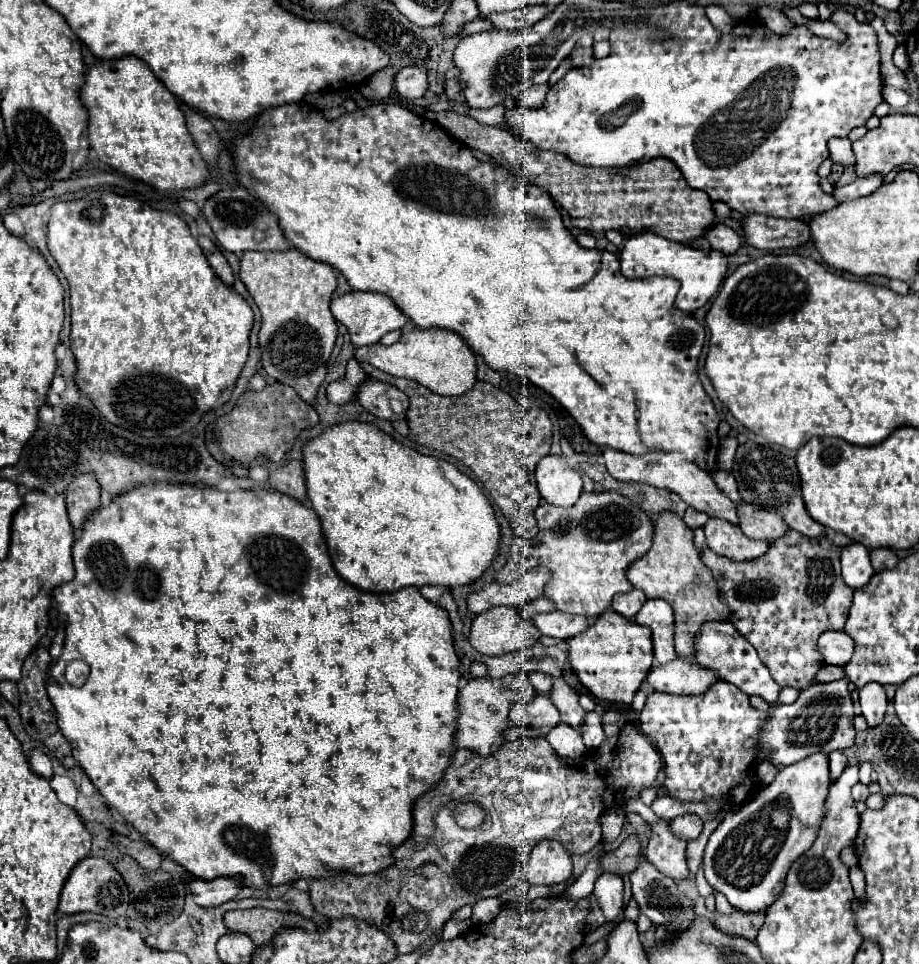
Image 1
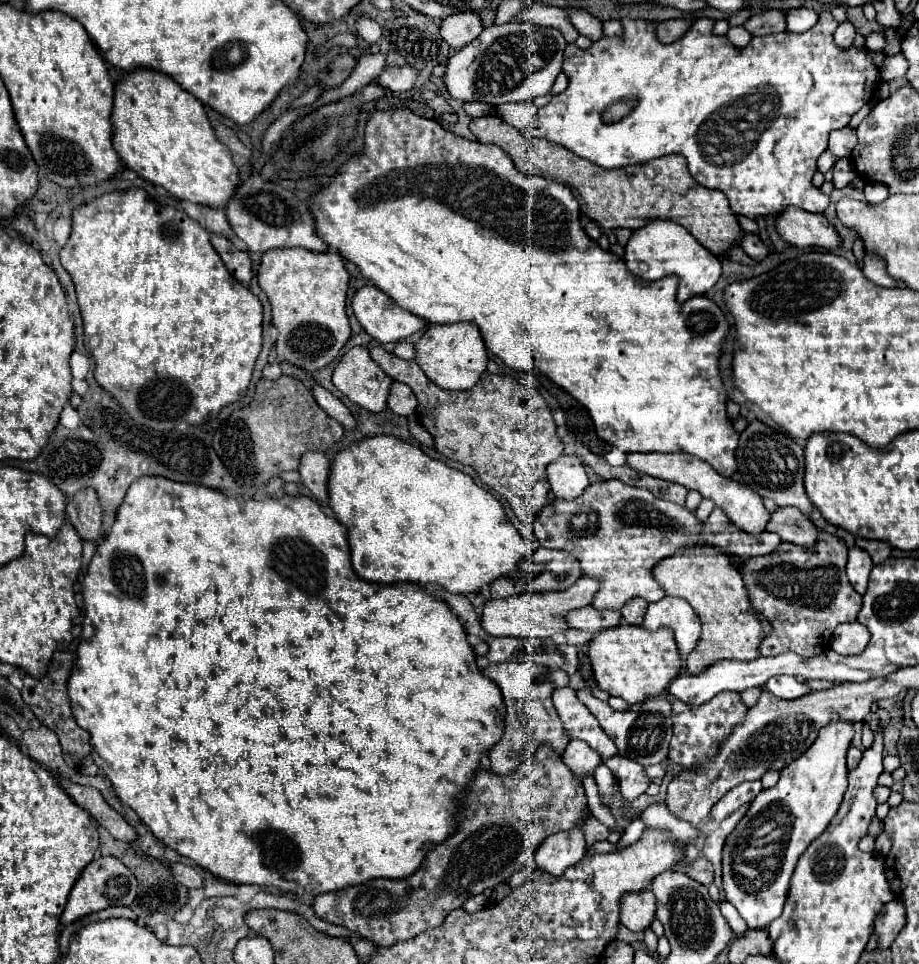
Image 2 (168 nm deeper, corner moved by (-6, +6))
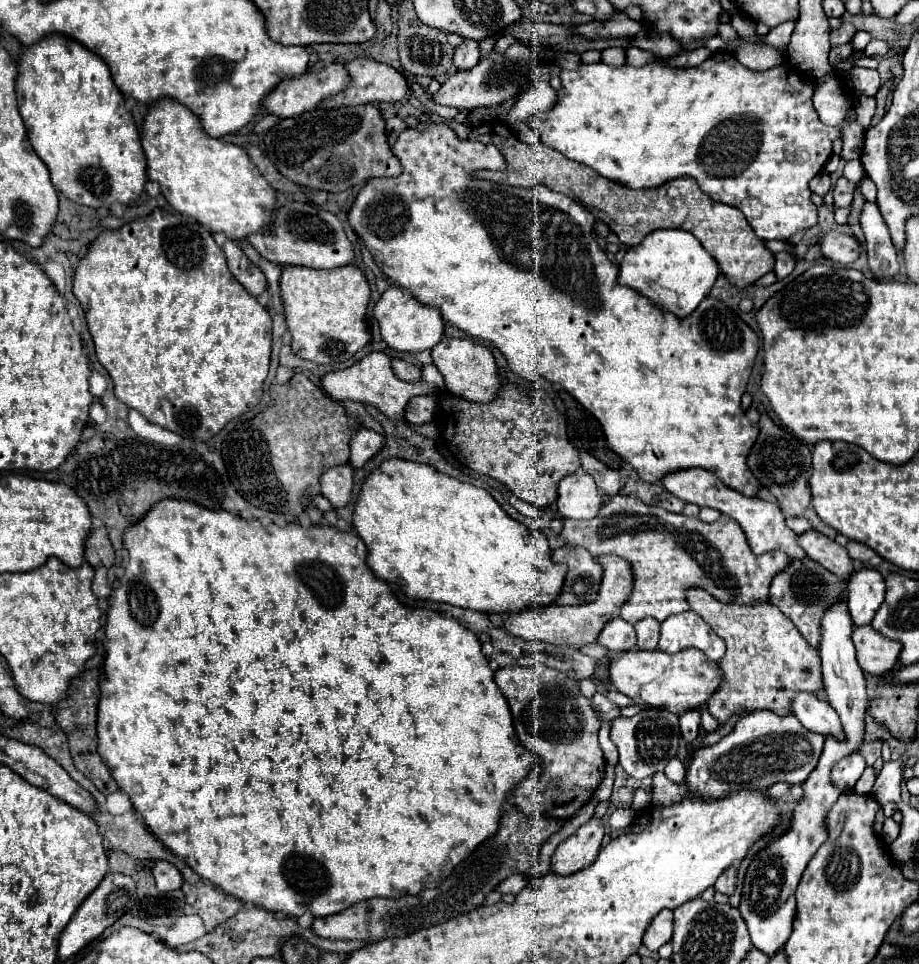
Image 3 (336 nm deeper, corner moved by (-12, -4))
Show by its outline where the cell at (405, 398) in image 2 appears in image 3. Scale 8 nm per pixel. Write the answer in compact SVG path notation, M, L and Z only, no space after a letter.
M415 396L405 408L405 418L411 424L427 424L435 416L435 396Z

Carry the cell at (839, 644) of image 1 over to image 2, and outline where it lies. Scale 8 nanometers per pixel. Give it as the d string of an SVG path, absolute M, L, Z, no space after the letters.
M857 620L845 622L835 628L831 648L837 654L853 656L853 654L861 654L867 648L869 640L871 640L871 632L861 622L857 622Z

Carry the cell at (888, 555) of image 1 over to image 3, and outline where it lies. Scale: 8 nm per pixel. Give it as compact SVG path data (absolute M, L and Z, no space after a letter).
M849 542L847 552L849 552L851 558L855 558L855 560L859 560L865 566L871 566L871 568L877 568L883 562L883 558L875 550L871 550L869 546L863 546L861 542Z

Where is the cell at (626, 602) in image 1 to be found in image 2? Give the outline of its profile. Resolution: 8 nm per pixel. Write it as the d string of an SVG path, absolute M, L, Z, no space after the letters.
M641 598L629 600L629 602L621 608L623 622L625 622L625 624L631 624L631 626L641 626L641 624L643 624L643 616L645 616L647 606L649 606L649 604L647 604L645 600L641 600Z

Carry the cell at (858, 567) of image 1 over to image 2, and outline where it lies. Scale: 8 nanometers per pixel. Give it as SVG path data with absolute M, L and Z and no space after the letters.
M851 548L849 550L849 562L847 562L847 576L851 586L863 596L867 590L867 582L869 582L869 572L873 568L873 562L869 558L867 552L863 552L861 548Z

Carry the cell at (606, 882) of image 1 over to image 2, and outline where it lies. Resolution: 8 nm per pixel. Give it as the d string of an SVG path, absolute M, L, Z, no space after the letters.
M651 890L635 896L625 896L621 900L621 924L633 932L643 932L655 920L655 910L657 902Z

